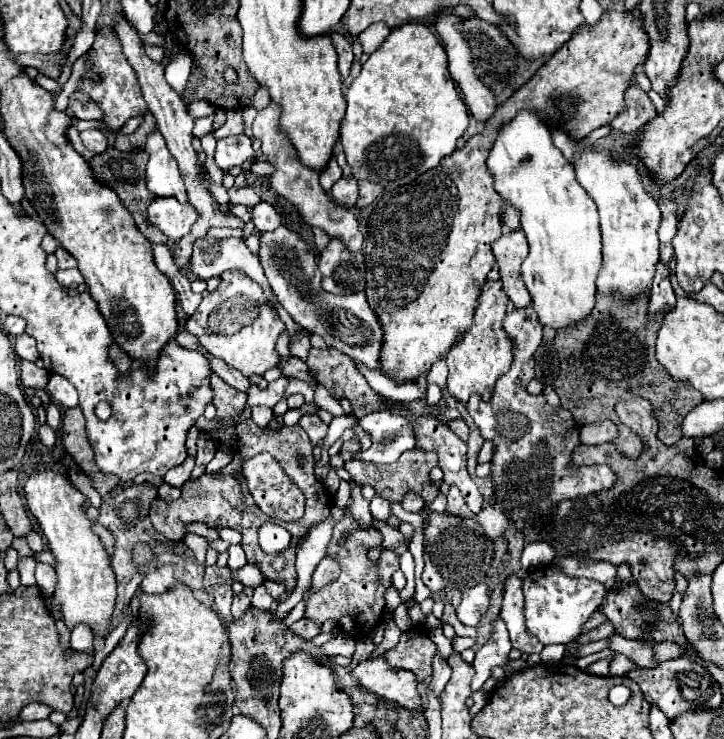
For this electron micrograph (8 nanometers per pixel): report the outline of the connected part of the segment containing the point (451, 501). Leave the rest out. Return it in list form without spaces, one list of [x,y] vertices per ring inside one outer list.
[[[450,488],[450,492],[448,492],[448,508],[446,510],[458,514],[462,506],[464,506],[464,500],[462,500],[462,494],[458,492],[458,488]]]

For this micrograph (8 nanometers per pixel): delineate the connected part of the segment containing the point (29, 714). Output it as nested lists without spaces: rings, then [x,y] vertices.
[[[28,704],[26,708],[20,710],[18,722],[22,722],[22,720],[40,720],[40,718],[48,718],[50,712],[52,712],[52,710],[50,710],[50,708],[44,708],[42,704]]]

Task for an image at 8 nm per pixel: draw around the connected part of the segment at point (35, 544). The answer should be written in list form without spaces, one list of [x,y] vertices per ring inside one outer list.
[[[30,530],[30,532],[26,534],[26,542],[28,542],[30,550],[34,550],[34,552],[44,550],[44,540],[42,540],[42,534],[40,534],[38,530]]]

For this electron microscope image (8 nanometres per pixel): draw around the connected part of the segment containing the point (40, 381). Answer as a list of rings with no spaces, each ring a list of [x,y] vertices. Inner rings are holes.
[[[22,360],[20,362],[20,378],[24,386],[30,388],[44,388],[48,382],[48,372],[44,368],[38,368],[34,362],[30,360]]]

